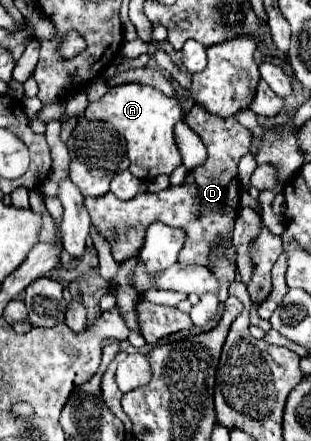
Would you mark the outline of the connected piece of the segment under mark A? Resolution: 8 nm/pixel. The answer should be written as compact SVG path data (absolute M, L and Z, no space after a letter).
M139 82L109 86L107 94L97 102L91 102L85 110L87 120L111 122L119 134L123 134L127 142L127 156L131 160L129 172L141 180L171 174L181 164L181 154L173 136L173 126L181 120L181 116L183 112L177 98L165 96L163 92Z

